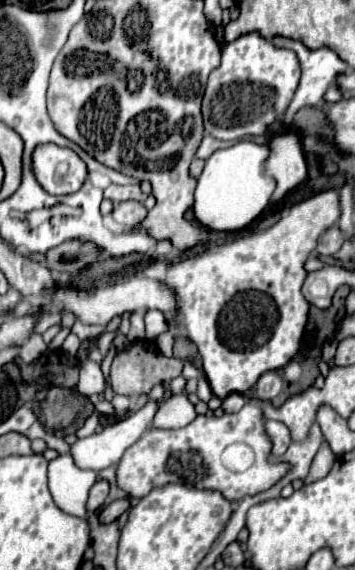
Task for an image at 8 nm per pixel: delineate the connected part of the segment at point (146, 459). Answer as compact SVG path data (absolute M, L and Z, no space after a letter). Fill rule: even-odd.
M247 401L239 413L223 413L221 417L197 415L189 425L185 425L181 429L173 429L173 431L149 429L121 457L119 469L117 469L117 483L123 491L129 493L129 497L135 497L135 499L145 497L153 487L165 487L169 483L181 483L181 485L189 485L189 487L197 487L197 489L211 489L211 491L219 489L225 495L225 499L229 499L229 501L241 501L245 495L263 493L269 487L273 487L275 483L279 483L283 477L287 477L287 473L291 471L291 463L273 461L273 455L271 455L273 445L271 445L271 439L265 431L265 421L267 419L265 419L265 413L261 411L261 405L257 405L257 401ZM233 443L245 443L255 451L255 463L251 469L247 469L243 473L235 473L223 465L221 455Z

